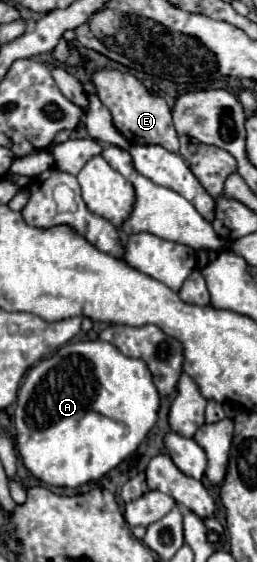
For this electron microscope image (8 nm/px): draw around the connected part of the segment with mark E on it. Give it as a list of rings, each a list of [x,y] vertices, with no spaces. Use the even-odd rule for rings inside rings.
[[[98,70],[94,72],[92,80],[98,88],[98,98],[112,112],[114,126],[128,138],[130,144],[160,144],[170,152],[178,152],[178,134],[174,130],[172,114],[164,98],[150,94],[138,78],[118,70]]]

